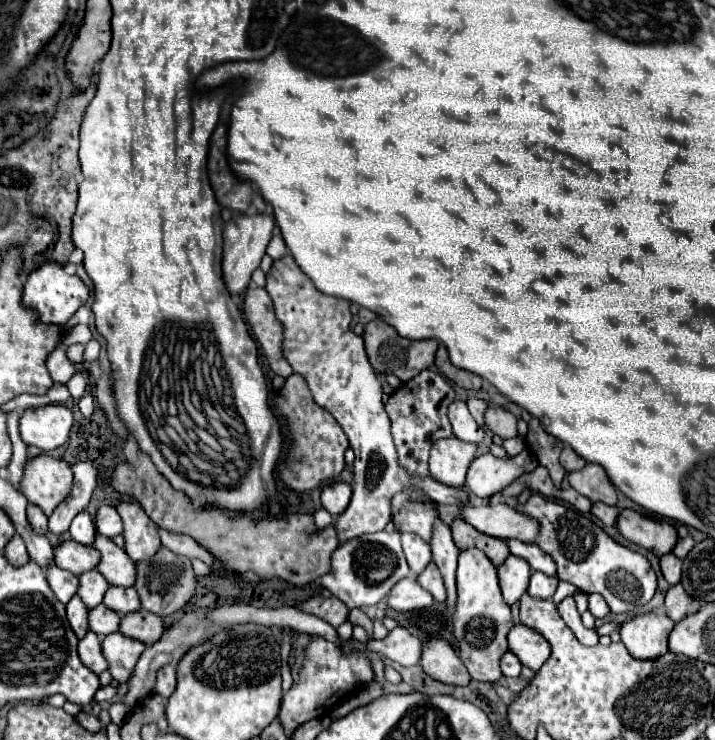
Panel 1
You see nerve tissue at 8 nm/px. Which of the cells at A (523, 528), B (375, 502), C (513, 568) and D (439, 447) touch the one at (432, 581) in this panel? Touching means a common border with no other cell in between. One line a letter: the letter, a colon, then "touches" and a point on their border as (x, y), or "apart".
A: apart
B: apart
C: apart
D: apart

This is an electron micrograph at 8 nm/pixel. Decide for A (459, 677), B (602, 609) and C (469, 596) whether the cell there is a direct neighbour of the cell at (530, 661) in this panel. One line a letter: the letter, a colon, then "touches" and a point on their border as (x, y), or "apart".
A: apart
B: apart
C: touches (507, 636)

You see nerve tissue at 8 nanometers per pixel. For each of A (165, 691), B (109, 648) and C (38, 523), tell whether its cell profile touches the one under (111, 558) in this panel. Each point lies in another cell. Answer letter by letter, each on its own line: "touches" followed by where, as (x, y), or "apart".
A: apart
B: apart
C: apart

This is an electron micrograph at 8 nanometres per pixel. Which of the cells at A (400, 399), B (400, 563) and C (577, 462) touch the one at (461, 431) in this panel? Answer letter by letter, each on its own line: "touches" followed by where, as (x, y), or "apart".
A: touches (448, 416)
B: apart
C: apart

